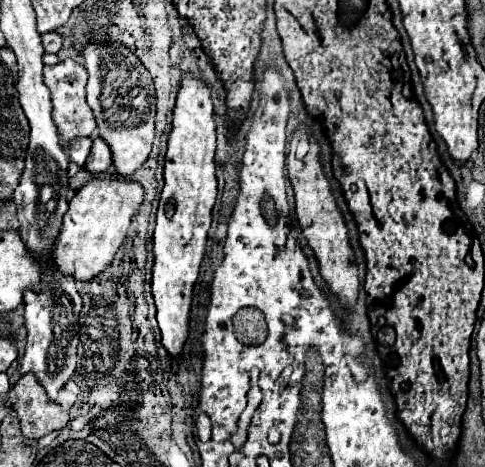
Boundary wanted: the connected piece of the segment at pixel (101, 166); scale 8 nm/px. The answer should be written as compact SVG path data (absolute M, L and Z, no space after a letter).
M97 137L97 139L93 141L93 149L91 149L89 157L87 157L85 169L87 169L89 173L93 173L93 175L101 175L101 173L111 171L111 167L113 167L111 151L109 151L107 143L105 143L101 137Z

